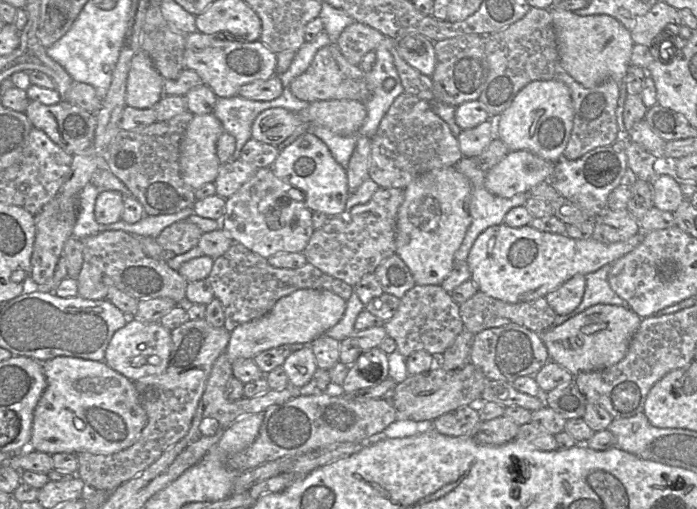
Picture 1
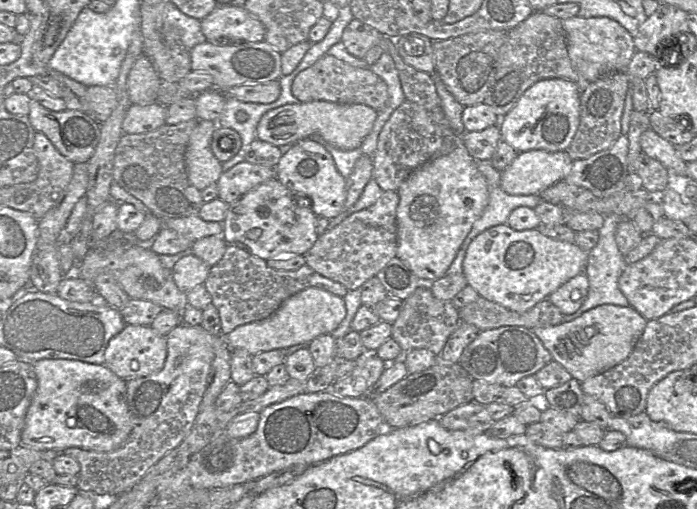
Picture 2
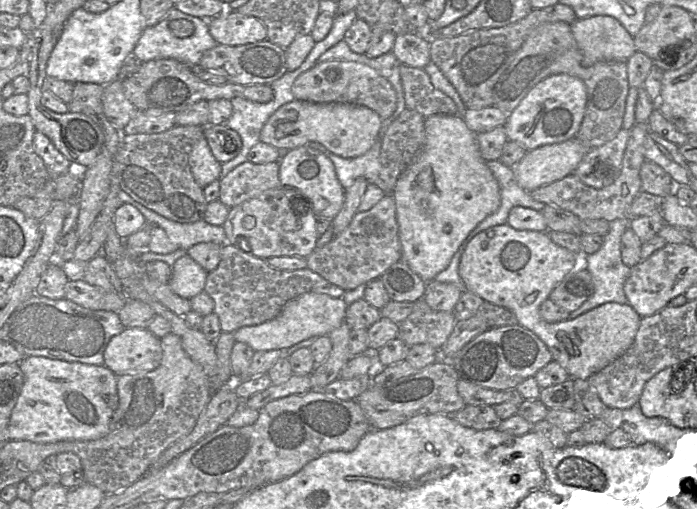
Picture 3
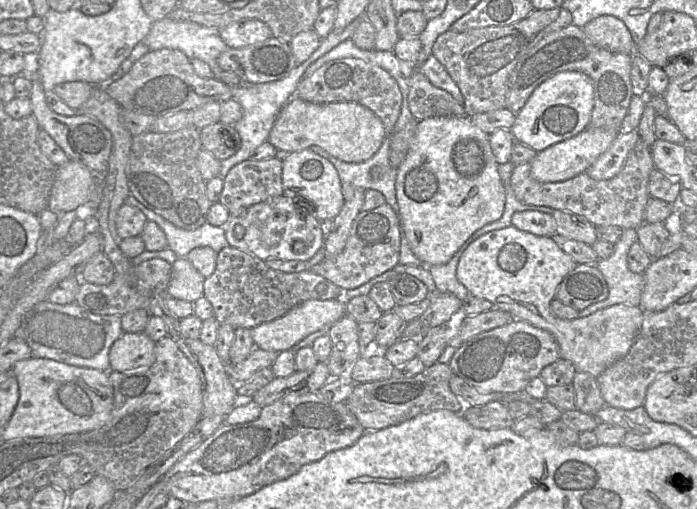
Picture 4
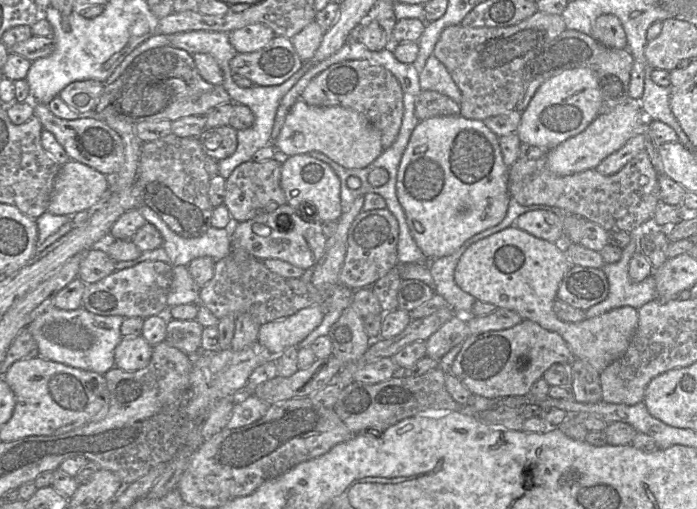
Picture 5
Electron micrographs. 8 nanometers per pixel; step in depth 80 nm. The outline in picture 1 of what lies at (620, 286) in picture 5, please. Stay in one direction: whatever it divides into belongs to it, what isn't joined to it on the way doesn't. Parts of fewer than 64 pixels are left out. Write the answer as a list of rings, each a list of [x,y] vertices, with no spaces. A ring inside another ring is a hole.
[[[610,264],[602,266],[595,272],[588,273],[586,277],[586,286],[584,295],[579,306],[569,314],[557,315],[552,327],[559,326],[570,318],[583,312],[585,309],[596,304],[609,304],[630,308],[628,303],[620,298],[610,287],[608,283],[608,273]]]

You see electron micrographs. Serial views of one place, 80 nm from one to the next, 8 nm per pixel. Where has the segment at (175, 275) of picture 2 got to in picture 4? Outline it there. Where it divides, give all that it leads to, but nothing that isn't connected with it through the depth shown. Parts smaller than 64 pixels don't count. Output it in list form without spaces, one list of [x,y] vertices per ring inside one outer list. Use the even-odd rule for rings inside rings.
[[[187,257],[178,258],[172,265],[167,295],[194,303],[204,295],[205,278],[194,268]]]

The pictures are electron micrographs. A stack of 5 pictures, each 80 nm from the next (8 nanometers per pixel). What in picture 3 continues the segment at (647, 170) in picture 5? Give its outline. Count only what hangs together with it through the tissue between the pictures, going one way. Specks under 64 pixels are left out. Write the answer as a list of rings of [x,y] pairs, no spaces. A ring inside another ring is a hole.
[[[636,123],[630,129],[630,135],[626,150],[623,157],[622,168],[616,180],[601,189],[596,189],[584,184],[574,174],[553,183],[539,187],[530,193],[530,196],[546,205],[558,206],[559,208],[569,211],[581,220],[585,219],[603,219],[611,222],[615,219],[631,218],[630,207],[635,197],[642,191],[640,168],[644,163],[644,143],[649,133],[647,124]]]

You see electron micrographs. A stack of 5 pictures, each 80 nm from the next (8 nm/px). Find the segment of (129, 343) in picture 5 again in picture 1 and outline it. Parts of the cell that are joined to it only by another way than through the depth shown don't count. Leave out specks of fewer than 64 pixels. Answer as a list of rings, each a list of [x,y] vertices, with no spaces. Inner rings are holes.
[[[128,317],[127,324],[117,330],[105,352],[104,362],[131,381],[165,372],[170,361],[171,332],[159,322],[145,322]]]

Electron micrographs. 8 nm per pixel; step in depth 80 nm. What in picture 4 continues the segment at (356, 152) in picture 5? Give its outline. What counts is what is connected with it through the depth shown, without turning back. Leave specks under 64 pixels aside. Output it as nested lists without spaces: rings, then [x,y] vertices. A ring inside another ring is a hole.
[[[297,96],[292,97],[280,111],[268,137],[276,151],[298,152],[318,146],[336,159],[347,163],[362,163],[370,159],[381,147],[386,131],[380,118],[369,108],[355,102],[315,104]]]

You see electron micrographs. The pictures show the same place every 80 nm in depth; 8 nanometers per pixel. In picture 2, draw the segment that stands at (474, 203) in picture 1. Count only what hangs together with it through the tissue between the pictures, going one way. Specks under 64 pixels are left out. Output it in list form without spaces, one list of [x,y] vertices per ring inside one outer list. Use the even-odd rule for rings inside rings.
[[[476,160],[476,165],[487,181],[489,201],[464,239],[446,275],[463,273],[463,261],[467,249],[476,236],[486,229],[505,224],[515,208],[526,206],[534,209],[542,201],[539,195],[507,194],[501,188],[501,172],[492,166],[490,160]]]

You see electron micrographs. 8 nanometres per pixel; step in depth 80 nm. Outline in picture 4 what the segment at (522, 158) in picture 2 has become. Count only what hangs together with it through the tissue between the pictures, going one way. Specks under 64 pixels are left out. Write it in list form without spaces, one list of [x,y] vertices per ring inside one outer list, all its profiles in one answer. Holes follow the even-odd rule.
[[[587,127],[572,138],[537,152],[536,156],[529,162],[532,177],[539,182],[560,182],[586,172],[595,160],[609,148],[619,132]]]

